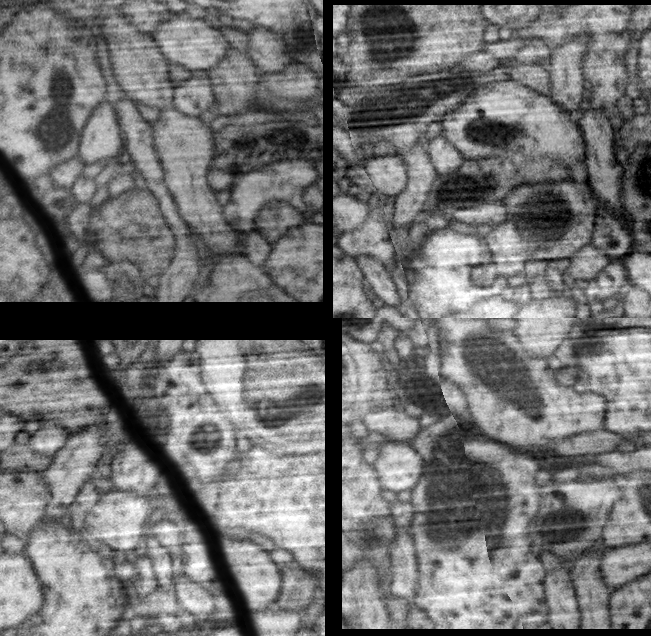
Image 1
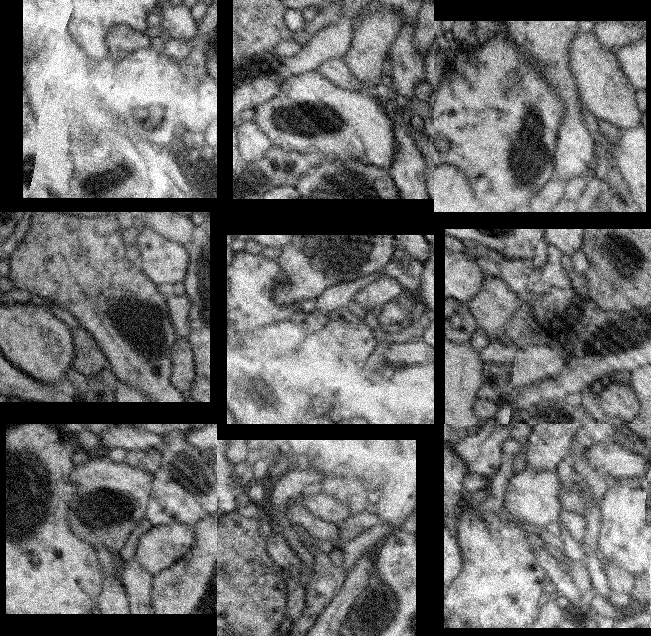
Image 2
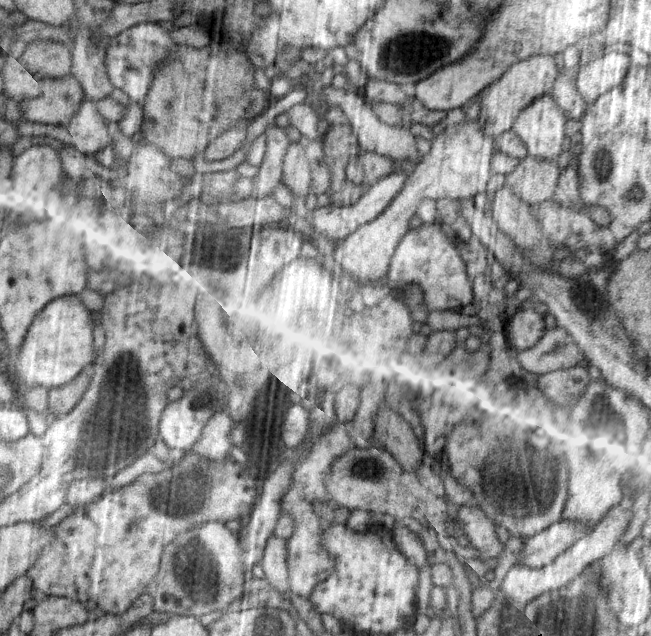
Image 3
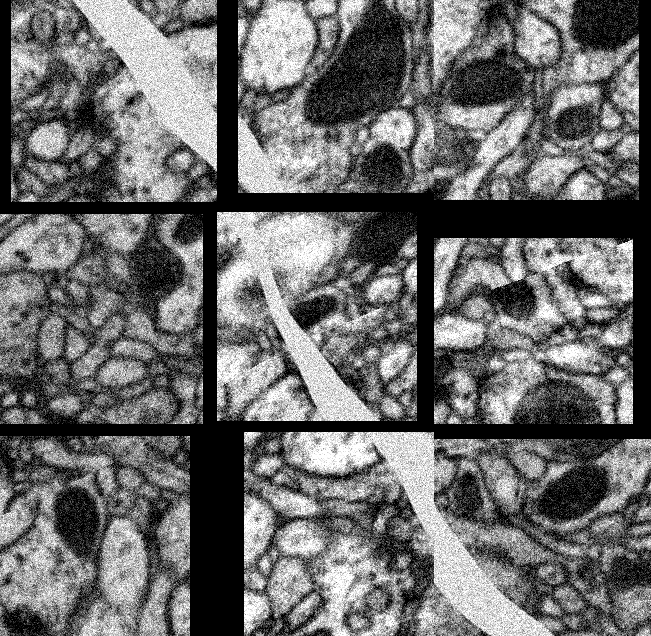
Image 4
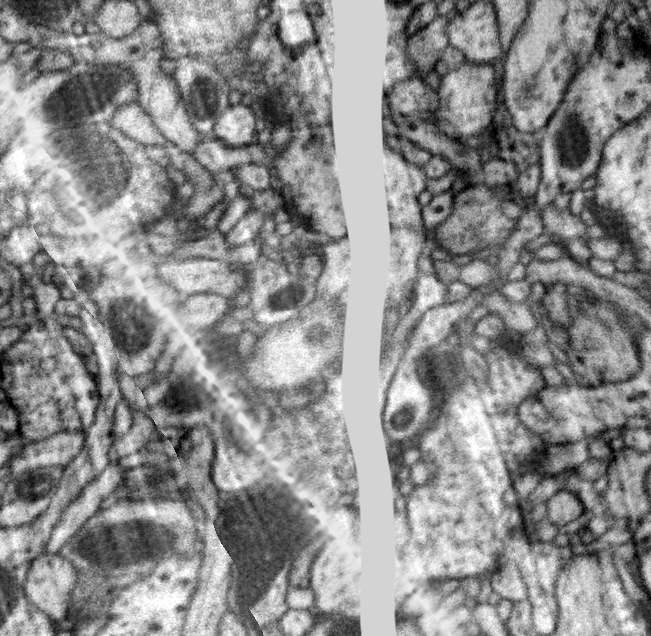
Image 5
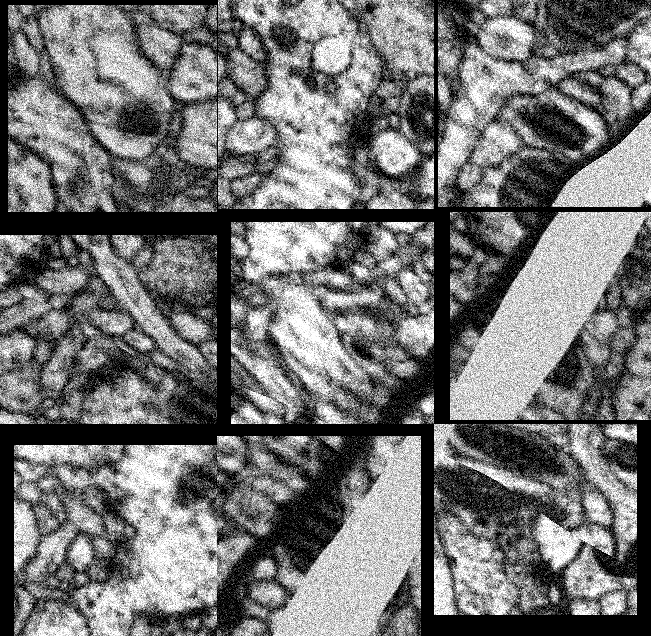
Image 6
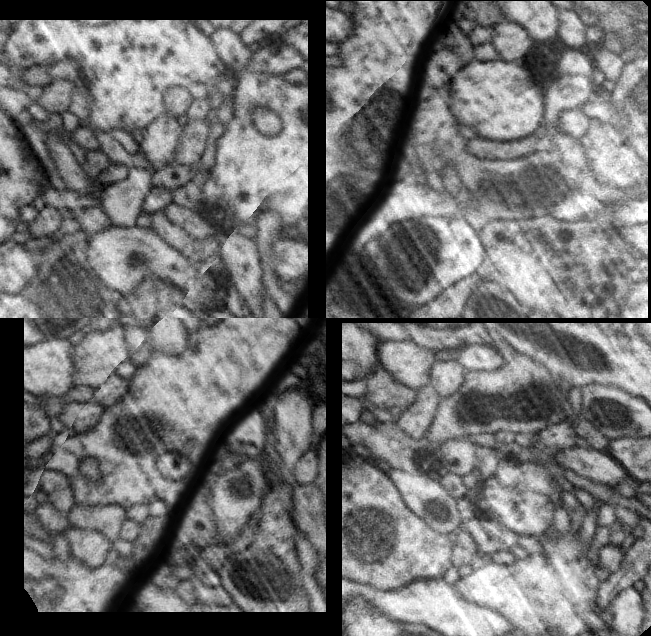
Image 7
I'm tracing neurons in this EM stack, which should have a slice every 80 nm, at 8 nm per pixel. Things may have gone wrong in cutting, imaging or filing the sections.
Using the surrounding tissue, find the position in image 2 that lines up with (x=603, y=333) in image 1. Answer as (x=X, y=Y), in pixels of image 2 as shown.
(x=391, y=372)

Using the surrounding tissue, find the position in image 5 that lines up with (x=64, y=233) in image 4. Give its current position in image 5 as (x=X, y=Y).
(x=533, y=424)

